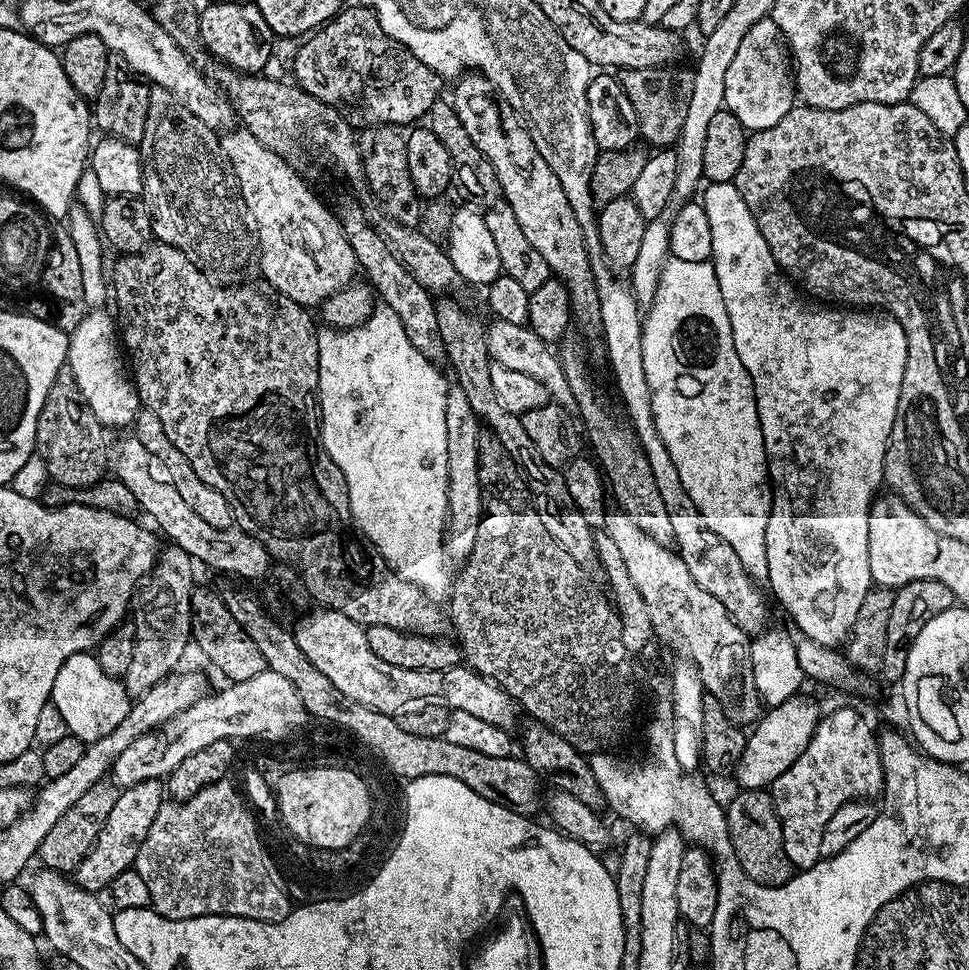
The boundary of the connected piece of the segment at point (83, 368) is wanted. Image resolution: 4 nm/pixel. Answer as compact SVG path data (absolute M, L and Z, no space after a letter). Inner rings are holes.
M92 310L80 319L80 325L68 338L66 366L78 382L80 397L99 418L105 429L124 428L133 423L142 405L135 383L126 371L126 360L118 343L118 328L104 310ZM121 356L121 357L120 357Z

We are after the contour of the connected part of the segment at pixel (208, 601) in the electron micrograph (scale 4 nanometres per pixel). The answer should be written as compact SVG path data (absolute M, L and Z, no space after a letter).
M193 587L190 610L192 611L192 640L195 647L196 644L200 647L201 654L225 676L225 681L246 682L246 678L254 678L254 674L262 674L266 670L262 650L258 650L258 646L254 646L254 638L250 638L250 634L246 634L246 630L238 626L238 622L232 617L228 607L224 605L224 597L219 591L216 593L208 588Z

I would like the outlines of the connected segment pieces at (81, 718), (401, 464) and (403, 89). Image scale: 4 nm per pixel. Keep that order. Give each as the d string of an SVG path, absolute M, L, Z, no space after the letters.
M75 652L54 678L50 701L61 714L71 735L85 744L104 738L126 718L132 697L119 677L106 674L93 653Z
M383 306L373 308L372 312L358 326L343 330L324 330L318 335L318 378L320 390L318 393L318 415L320 417L320 443L326 454L342 470L342 478L348 487L348 501L352 511L352 523L358 529L359 535L371 547L384 555L384 561L394 568L401 580L418 586L430 598L447 597L454 583L453 573L448 573L450 557L444 551L444 530L448 522L448 467L446 466L446 394L449 381L439 372L433 361L424 357L406 338L406 330L402 330L402 322L394 310Z
M341 7L328 23L321 24L304 42L292 64L290 60L291 75L292 72L296 75L295 83L306 94L337 108L357 129L363 130L373 124L415 125L423 121L441 99L441 76L430 70L426 62L414 58L406 46L390 38L368 8Z

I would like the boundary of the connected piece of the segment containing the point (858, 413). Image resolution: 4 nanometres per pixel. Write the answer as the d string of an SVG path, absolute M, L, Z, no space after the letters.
M709 183L707 187L703 189L705 192L702 203L706 210L706 218L710 218L711 261L718 274L722 302L726 302L726 314L730 318L730 330L734 334L734 350L738 350L738 358L742 358L742 366L746 366L750 374L750 382L754 386L754 398L764 439L764 449L768 455L772 509L770 522L766 522L766 560L768 562L766 584L767 587L772 587L777 602L788 611L789 618L796 623L796 628L800 631L799 635L803 639L813 640L827 648L836 648L847 641L852 632L854 620L858 618L858 610L862 607L866 594L874 586L868 553L870 510L872 501L876 499L884 484L884 459L888 449L888 439L894 426L894 418L898 414L898 398L902 394L902 374L906 374L906 334L903 333L902 326L895 317L885 311L845 310L840 306L821 306L813 302L784 272L778 270L770 247L762 238L760 229L734 184Z

